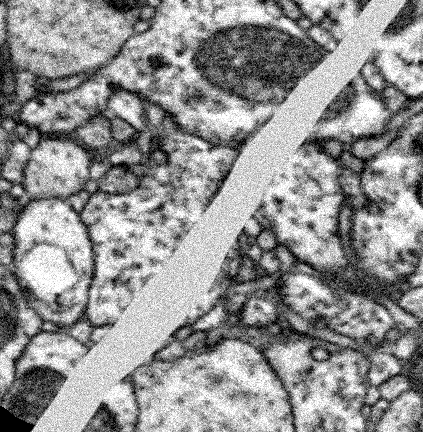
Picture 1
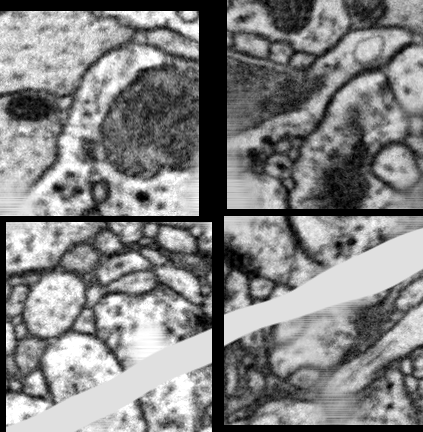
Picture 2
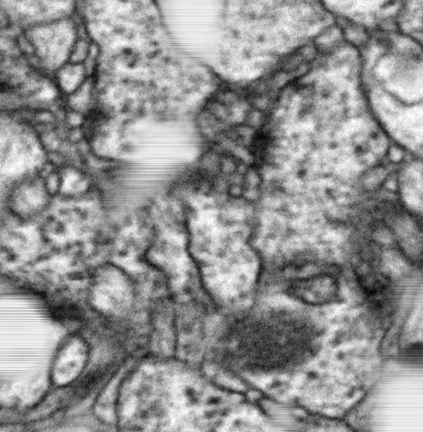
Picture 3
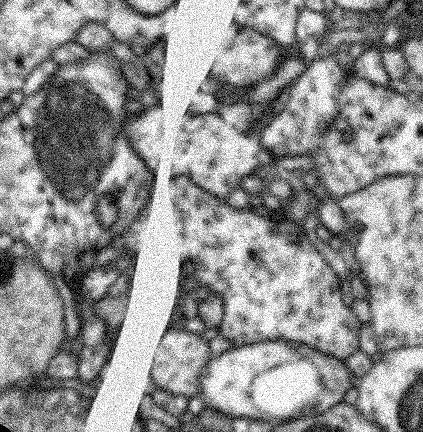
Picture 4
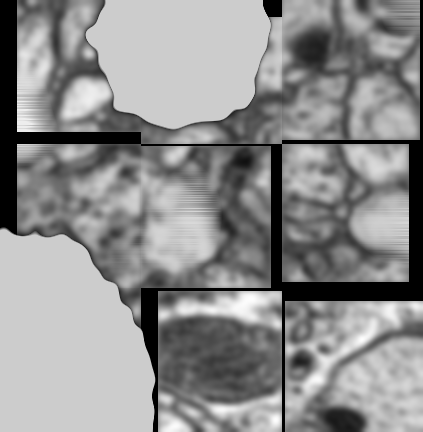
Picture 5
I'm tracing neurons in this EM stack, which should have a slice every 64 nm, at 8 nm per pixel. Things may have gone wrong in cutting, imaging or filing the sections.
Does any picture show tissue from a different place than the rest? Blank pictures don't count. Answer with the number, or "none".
none

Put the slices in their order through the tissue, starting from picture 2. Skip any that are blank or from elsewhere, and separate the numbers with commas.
2, 5, 1, 4, 3

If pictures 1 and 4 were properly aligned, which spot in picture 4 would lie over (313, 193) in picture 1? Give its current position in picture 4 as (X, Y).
(202, 139)

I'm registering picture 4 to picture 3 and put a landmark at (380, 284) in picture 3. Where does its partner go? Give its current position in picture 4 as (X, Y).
(81, 268)

